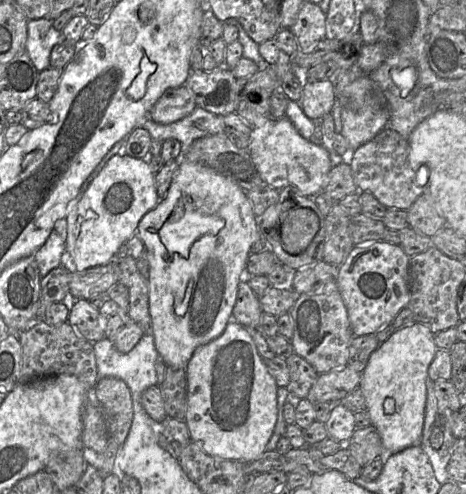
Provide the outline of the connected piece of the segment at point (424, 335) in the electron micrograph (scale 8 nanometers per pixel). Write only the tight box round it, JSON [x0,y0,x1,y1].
[359,322,437,454]

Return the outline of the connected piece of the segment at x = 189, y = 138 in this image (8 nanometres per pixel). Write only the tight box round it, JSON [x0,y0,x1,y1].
[142,107,224,156]

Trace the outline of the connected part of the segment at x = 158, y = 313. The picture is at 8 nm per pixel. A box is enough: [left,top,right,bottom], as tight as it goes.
[137,160,260,368]

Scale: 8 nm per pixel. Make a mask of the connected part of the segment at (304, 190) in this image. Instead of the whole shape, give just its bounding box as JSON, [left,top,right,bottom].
[248,116,332,197]

